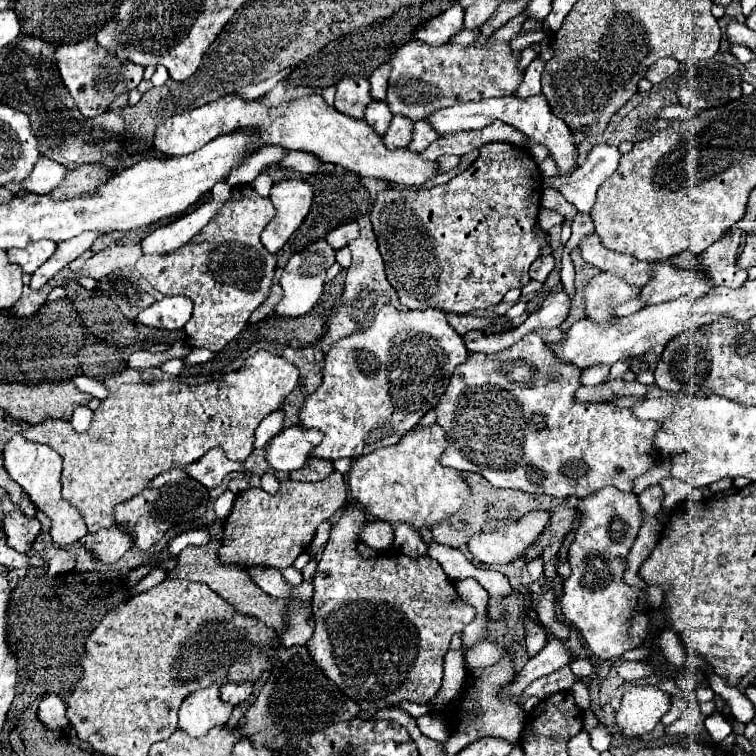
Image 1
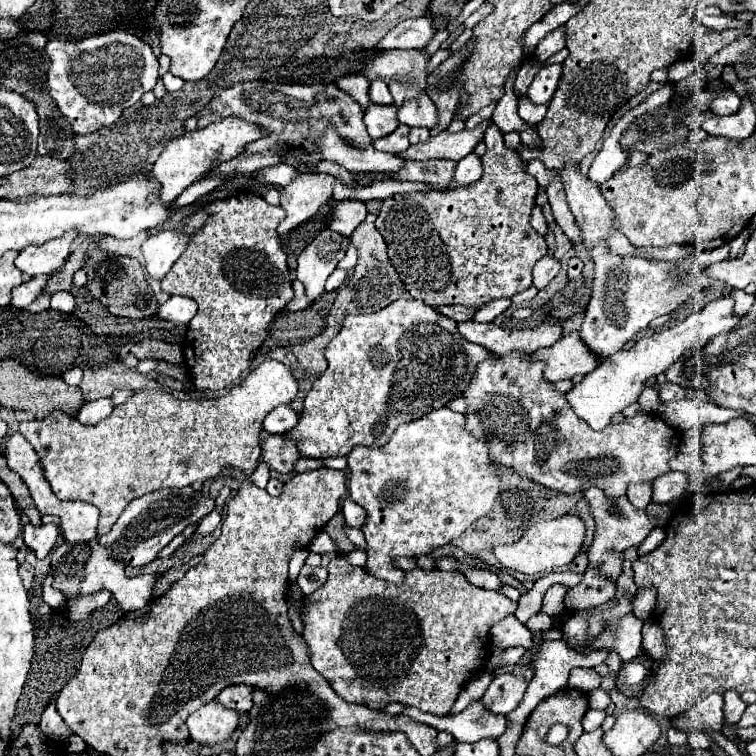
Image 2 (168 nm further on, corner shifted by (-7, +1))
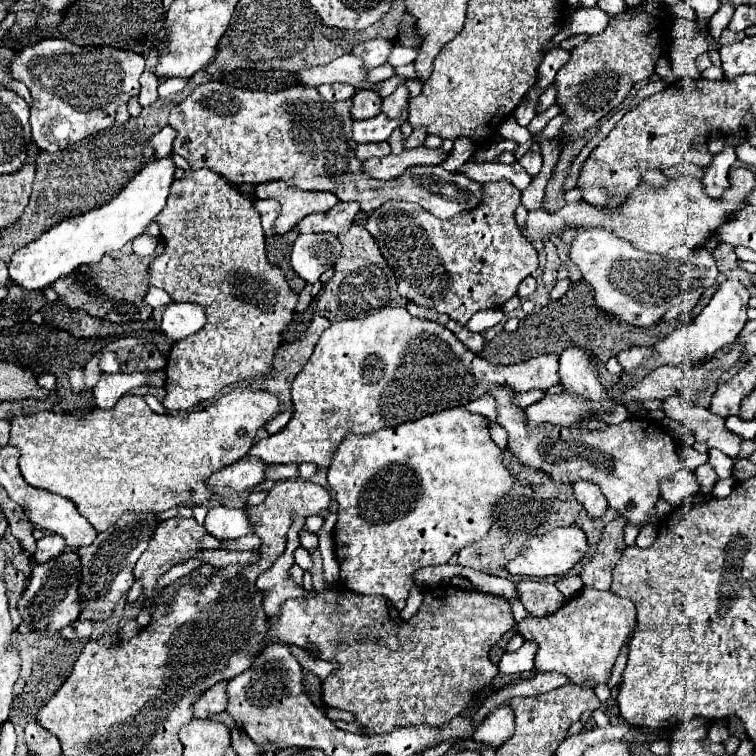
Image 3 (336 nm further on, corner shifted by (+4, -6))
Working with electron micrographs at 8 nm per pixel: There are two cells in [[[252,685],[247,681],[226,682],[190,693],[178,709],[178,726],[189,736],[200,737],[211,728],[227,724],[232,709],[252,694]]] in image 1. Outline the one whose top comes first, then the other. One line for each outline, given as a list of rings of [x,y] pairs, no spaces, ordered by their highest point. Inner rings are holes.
[[[247,681],[226,682],[221,685],[220,696],[222,701],[229,702],[229,705],[239,705],[245,702],[253,692],[253,683]]]
[[[219,684],[196,690],[184,701],[178,709],[178,726],[192,737],[207,734],[216,726],[225,725],[232,715],[235,706],[222,701]]]

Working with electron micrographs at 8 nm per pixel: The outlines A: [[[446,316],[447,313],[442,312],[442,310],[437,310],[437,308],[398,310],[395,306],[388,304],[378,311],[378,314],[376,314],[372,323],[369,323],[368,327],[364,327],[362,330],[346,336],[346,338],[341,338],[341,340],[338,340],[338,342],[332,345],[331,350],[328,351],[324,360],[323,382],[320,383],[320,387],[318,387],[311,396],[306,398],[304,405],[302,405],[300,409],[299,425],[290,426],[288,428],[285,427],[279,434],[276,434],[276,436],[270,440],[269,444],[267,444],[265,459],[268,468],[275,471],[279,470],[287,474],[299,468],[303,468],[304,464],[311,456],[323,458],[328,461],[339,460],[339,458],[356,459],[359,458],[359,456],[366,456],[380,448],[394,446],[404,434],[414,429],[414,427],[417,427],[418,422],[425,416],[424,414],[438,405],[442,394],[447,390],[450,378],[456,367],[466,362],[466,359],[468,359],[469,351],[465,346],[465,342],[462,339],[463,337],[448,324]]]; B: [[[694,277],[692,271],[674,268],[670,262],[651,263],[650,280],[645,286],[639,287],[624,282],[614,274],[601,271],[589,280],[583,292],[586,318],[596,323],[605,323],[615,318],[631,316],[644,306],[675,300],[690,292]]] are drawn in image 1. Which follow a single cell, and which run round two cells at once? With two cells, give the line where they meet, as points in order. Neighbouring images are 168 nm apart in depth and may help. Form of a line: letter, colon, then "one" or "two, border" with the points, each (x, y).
A: two, border (299, 425), (317, 429), (322, 434), (321, 440), (311, 450), (312, 455)
B: two, border (641, 287), (639, 292), (633, 297), (614, 305), (610, 309), (616, 317)

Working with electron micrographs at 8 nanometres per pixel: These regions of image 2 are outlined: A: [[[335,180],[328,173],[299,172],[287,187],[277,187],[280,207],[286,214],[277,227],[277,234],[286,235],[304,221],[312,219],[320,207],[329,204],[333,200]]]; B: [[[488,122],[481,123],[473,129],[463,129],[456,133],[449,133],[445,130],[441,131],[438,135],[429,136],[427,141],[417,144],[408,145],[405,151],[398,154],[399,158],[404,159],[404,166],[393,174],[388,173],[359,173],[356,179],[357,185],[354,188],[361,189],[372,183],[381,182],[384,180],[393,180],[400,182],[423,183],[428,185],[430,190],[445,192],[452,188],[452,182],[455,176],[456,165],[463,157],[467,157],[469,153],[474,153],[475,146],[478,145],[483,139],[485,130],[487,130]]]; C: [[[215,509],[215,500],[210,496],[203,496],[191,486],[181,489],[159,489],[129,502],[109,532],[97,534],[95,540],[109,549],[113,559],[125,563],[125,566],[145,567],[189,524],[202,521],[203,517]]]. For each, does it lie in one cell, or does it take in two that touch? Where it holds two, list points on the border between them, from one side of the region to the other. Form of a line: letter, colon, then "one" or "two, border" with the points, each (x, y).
A: one
B: two, border (404, 160), (449, 158), (456, 162)
C: one

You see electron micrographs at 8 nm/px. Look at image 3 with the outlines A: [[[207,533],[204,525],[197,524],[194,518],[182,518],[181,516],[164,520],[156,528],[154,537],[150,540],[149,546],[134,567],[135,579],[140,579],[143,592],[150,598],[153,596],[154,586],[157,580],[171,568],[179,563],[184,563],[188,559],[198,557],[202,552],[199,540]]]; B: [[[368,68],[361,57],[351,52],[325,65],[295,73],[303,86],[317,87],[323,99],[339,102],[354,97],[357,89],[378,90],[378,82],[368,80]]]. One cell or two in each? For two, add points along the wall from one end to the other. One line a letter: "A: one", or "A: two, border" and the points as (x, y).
A: one
B: two, border (317, 87), (322, 83), (339, 82), (349, 84), (355, 88)

